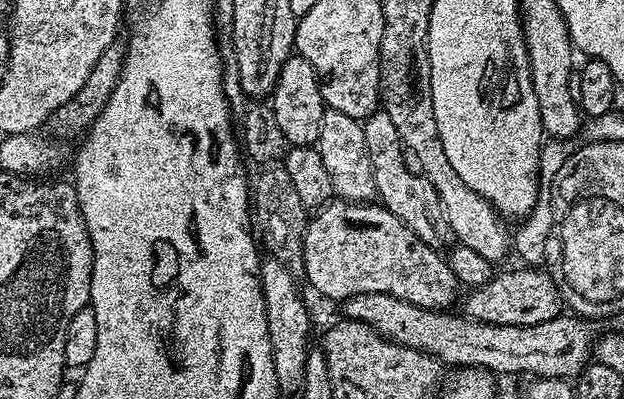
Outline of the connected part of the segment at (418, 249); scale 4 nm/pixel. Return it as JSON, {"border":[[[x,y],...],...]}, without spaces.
{"border":[[[341,199],[331,200],[322,206],[309,218],[306,234],[304,235],[304,259],[302,260],[304,277],[310,280],[310,285],[322,297],[327,297],[330,301],[341,303],[347,301],[352,295],[368,295],[369,293],[379,293],[380,295],[390,295],[396,299],[404,299],[408,303],[412,303],[421,309],[437,309],[446,311],[451,308],[453,301],[459,300],[458,292],[460,286],[456,275],[452,275],[449,260],[439,250],[433,249],[428,243],[424,243],[424,239],[420,239],[412,231],[408,231],[408,227],[404,227],[404,223],[400,223],[400,219],[396,219],[396,215],[392,215],[392,211],[388,211],[381,203],[355,203],[352,201],[343,201]]]}

